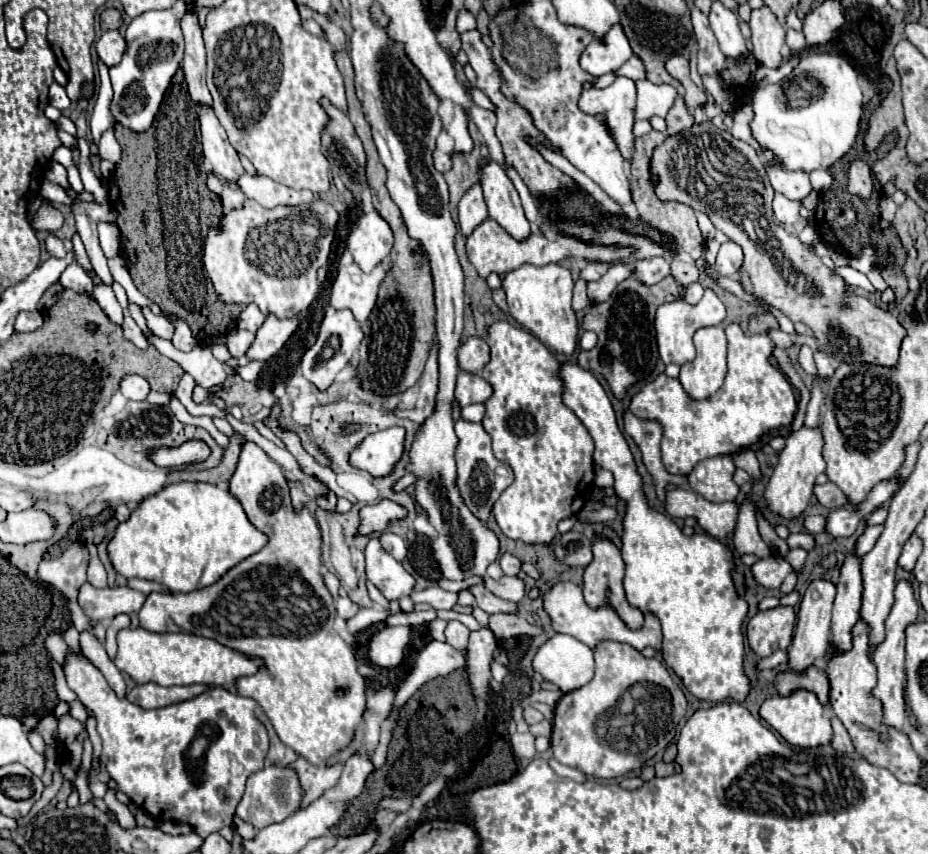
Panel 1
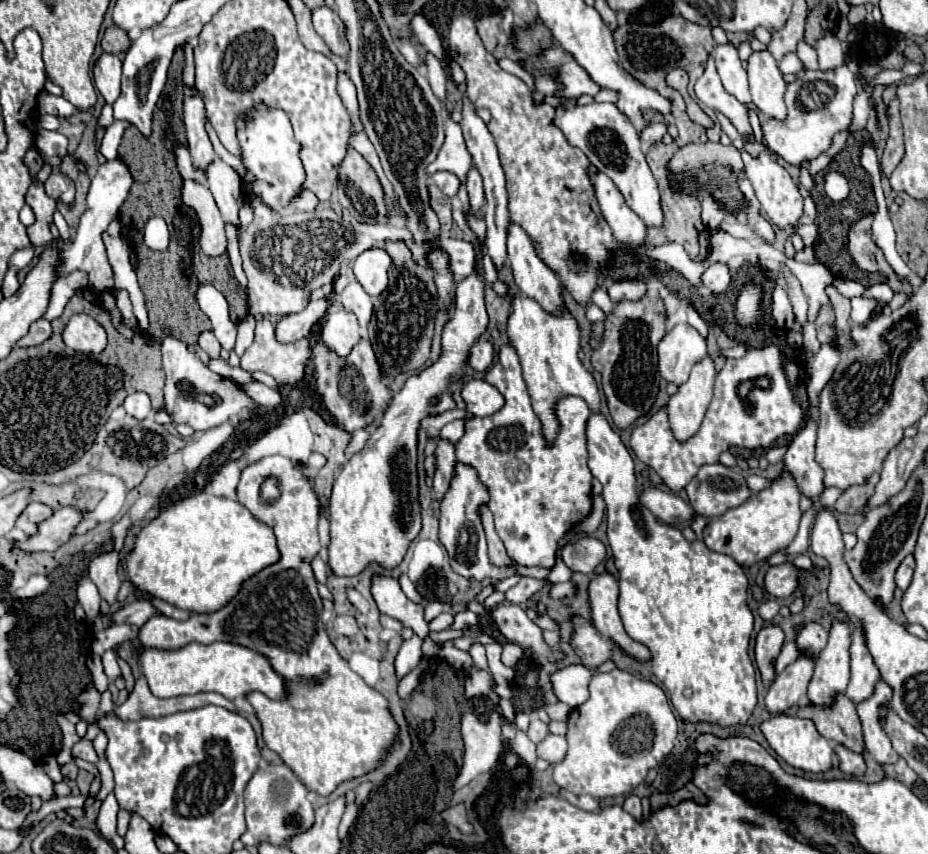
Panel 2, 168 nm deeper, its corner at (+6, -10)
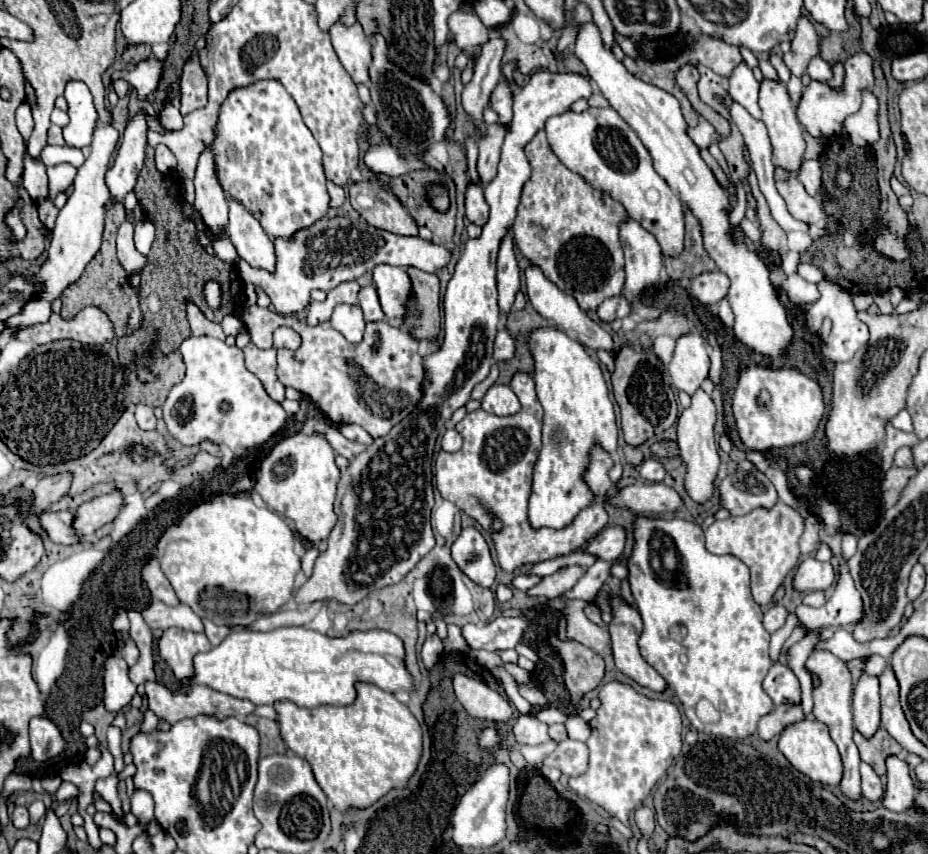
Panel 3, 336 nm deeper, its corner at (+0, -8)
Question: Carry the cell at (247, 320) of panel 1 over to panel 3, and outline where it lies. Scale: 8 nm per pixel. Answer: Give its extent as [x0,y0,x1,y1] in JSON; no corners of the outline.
[244,343,284,401]

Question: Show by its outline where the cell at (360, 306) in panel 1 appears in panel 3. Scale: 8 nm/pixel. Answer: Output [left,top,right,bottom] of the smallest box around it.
[358,285,386,321]

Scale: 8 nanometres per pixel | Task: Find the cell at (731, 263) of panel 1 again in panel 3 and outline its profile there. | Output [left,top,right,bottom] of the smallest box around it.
[692,271,730,305]

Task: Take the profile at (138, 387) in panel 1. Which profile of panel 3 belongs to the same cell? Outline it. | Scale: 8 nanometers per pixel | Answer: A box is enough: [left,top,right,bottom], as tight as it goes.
[136,403,156,429]

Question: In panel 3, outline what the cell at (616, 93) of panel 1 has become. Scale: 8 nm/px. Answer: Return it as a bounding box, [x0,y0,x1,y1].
[546,107,684,255]

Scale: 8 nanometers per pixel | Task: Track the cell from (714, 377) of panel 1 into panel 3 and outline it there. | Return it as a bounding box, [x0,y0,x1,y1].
[676,389,720,503]

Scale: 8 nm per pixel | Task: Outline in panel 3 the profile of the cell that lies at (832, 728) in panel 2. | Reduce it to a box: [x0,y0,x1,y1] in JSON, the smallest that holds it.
[854,727,900,775]

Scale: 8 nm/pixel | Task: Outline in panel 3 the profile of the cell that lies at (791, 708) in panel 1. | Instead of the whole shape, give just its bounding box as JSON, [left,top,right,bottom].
[778,719,842,785]

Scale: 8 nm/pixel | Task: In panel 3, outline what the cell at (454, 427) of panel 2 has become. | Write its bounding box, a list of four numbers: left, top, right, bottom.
[442,429,462,451]

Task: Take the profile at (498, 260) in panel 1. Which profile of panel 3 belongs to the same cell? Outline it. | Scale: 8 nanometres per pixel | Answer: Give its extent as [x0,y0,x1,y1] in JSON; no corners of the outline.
[238,217,452,315]

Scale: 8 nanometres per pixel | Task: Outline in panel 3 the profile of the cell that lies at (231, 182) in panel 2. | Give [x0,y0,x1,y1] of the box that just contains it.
[228,199,274,271]

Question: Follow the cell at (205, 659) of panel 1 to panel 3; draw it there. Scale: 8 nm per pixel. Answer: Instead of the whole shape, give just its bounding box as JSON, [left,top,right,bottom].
[182,627,414,722]

